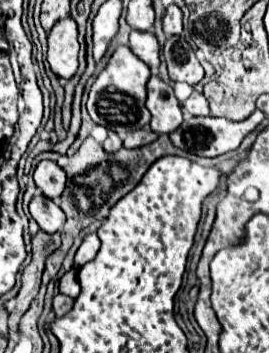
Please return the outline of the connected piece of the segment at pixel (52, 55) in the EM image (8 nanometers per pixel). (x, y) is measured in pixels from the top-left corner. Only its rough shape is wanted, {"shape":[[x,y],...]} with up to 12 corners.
{"shape":[[71,17],[49,33],[47,61],[61,79],[79,67],[77,23]]}

